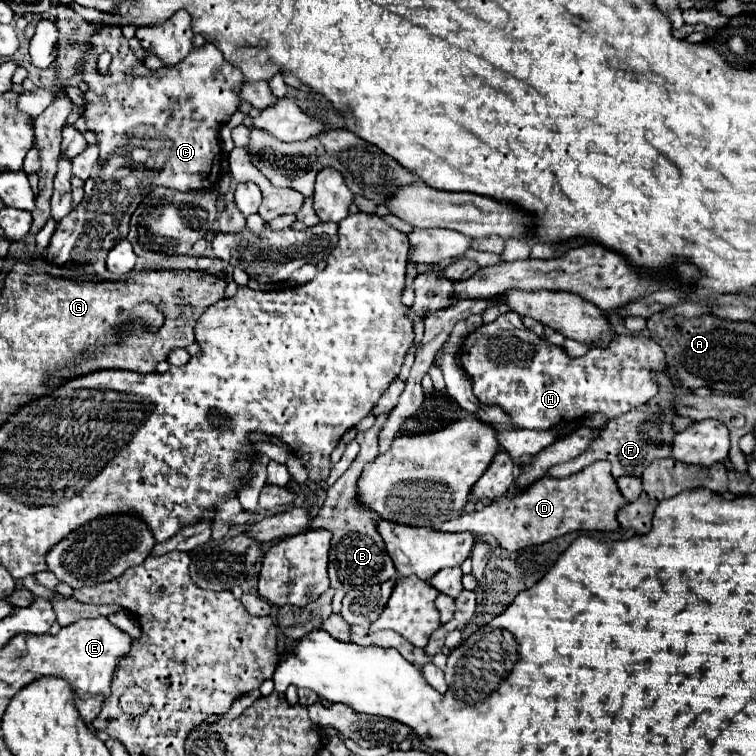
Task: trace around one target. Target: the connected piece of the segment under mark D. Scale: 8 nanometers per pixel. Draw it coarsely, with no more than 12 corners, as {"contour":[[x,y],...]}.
{"contour":[[598,460],[542,476],[438,530],[504,550],[618,530],[626,500]]}

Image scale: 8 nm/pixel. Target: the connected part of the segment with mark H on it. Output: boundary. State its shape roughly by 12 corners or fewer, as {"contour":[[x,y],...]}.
{"contour":[[516,312],[470,332],[460,362],[516,428],[626,414],[666,354],[616,334],[572,358]]}

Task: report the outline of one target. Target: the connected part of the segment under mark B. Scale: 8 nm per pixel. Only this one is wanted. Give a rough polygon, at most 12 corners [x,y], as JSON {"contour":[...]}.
{"contour":[[378,416],[356,436],[360,454],[326,490],[312,524],[332,532],[328,574],[334,588],[396,578],[358,500],[364,464],[378,452]]}

